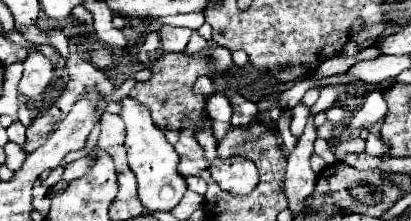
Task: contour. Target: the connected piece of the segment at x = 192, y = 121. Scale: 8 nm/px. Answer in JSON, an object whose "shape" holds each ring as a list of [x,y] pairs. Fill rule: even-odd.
{"shape":[[[162,54],[154,66],[150,66],[152,70],[152,78],[146,82],[138,82],[130,96],[136,98],[140,104],[144,104],[150,112],[152,112],[152,120],[158,128],[162,130],[184,130],[184,128],[192,128],[196,132],[198,142],[202,144],[206,158],[212,160],[216,156],[216,138],[212,138],[212,132],[200,130],[200,120],[206,116],[206,98],[202,96],[194,96],[192,94],[192,84],[198,76],[210,76],[214,78],[214,72],[208,66],[208,58],[206,56],[186,56],[186,54]]]}

